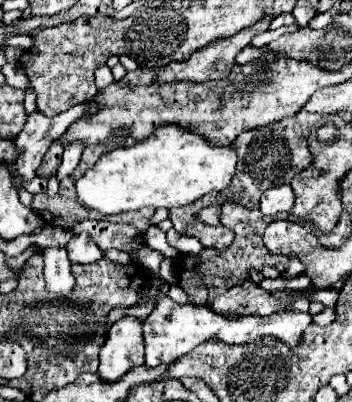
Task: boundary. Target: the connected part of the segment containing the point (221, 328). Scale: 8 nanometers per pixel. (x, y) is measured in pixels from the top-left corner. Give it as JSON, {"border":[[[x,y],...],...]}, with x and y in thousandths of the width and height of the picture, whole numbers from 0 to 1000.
{"border":[[[466,697],[455,706],[460,741],[443,756],[443,766],[426,776],[426,786],[403,806],[409,831],[409,866],[415,866],[415,910],[455,910],[466,900],[489,900],[534,876],[545,876],[563,856],[591,846],[625,846],[636,856],[705,856],[744,836],[778,836],[795,841],[824,866],[852,861],[852,836],[886,803],[889,794],[878,776],[847,771],[801,771],[767,786],[665,786],[642,791],[631,781],[602,776],[591,761],[557,761],[557,756],[500,756],[477,736],[483,706]]]}

